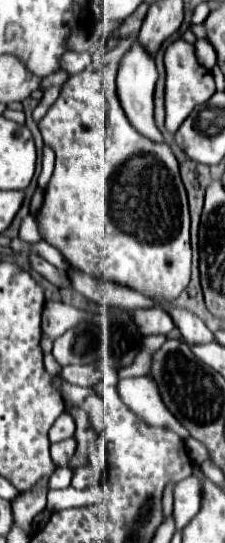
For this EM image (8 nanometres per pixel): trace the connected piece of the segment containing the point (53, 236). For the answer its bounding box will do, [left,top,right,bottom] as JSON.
[39,36,191,302]

